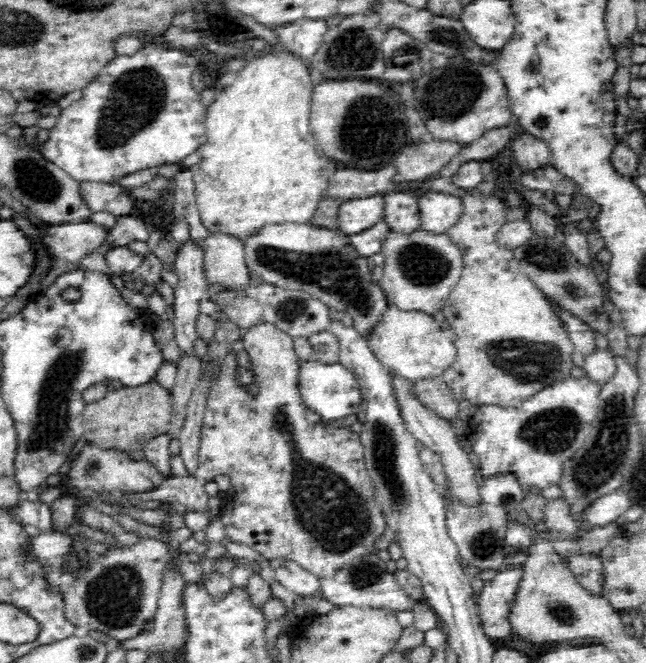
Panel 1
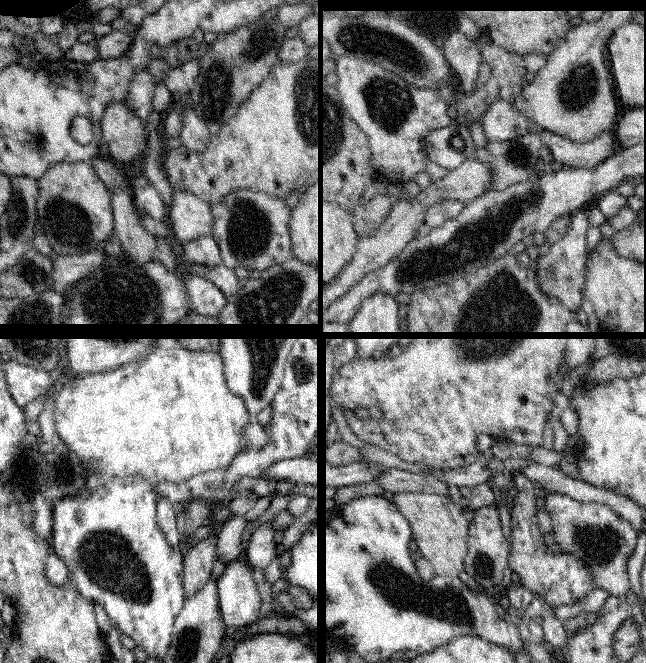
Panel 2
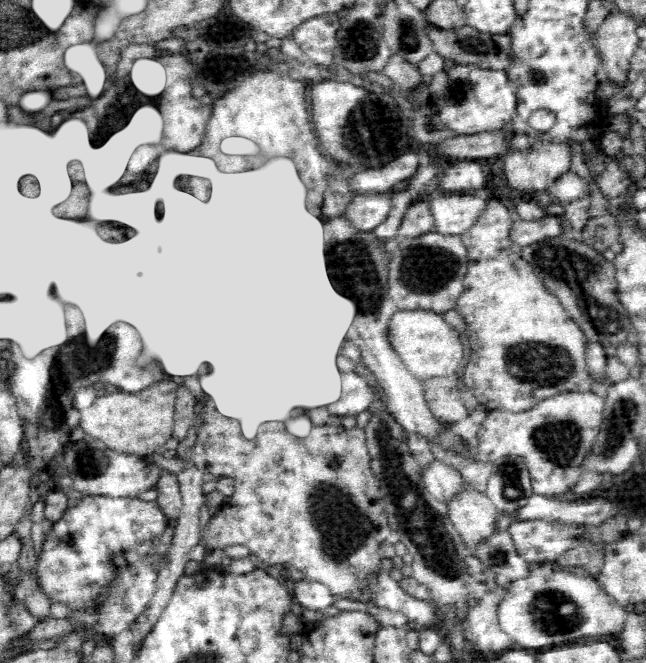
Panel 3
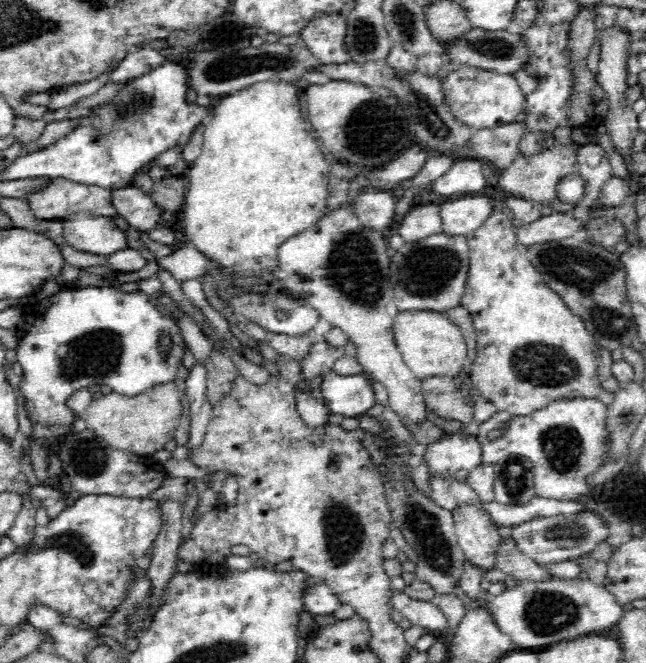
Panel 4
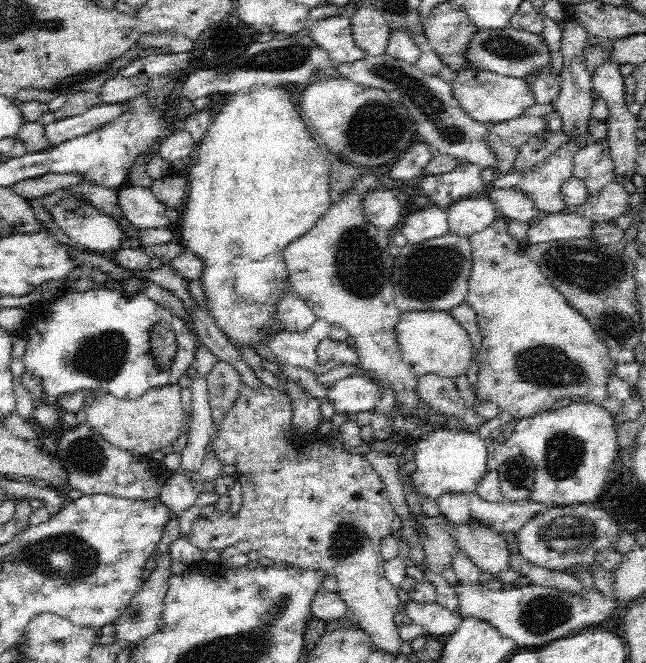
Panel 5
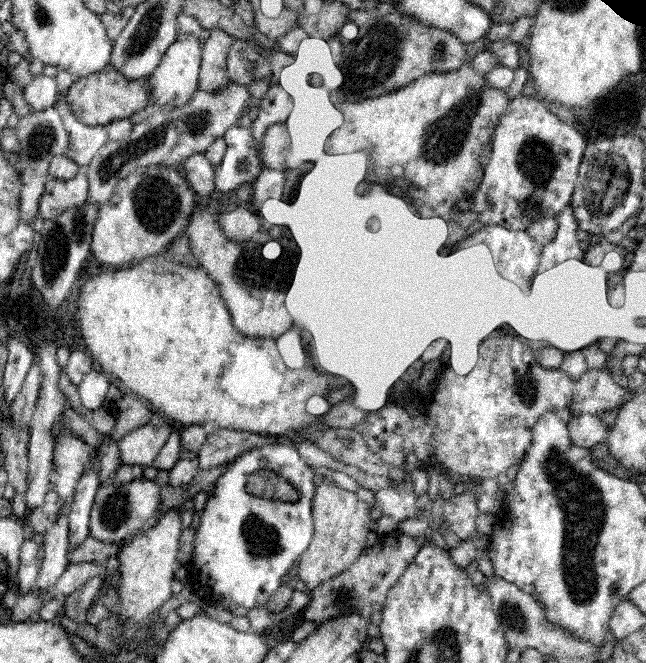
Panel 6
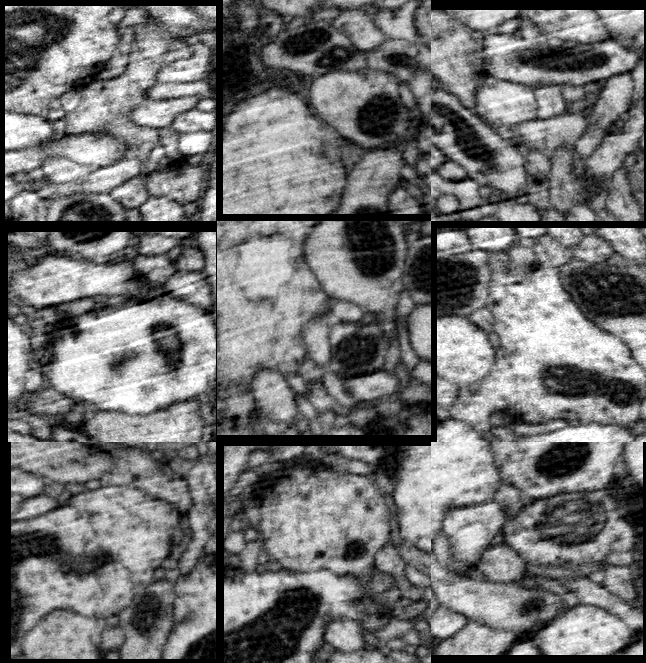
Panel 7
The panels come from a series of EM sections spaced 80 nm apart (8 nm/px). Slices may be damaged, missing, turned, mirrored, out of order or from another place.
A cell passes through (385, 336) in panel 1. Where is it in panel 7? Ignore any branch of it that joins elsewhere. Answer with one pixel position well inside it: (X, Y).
(450, 347)

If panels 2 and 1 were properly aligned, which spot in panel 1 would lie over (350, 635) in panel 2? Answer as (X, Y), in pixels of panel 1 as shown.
(29, 315)

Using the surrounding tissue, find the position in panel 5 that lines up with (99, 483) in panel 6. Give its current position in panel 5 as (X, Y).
(96, 185)

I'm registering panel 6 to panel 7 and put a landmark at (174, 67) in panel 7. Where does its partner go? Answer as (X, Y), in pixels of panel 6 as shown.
(11, 369)

